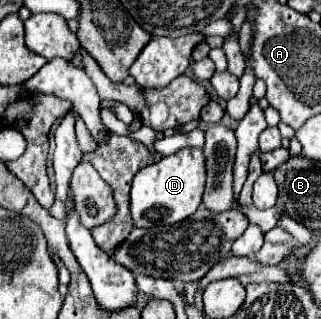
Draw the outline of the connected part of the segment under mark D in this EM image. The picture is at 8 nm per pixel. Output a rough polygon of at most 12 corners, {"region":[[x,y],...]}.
{"region":[[202,148],[144,166],[132,180],[136,228],[186,220],[204,192]]}

